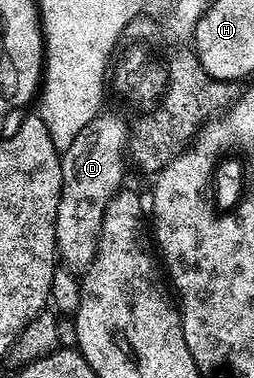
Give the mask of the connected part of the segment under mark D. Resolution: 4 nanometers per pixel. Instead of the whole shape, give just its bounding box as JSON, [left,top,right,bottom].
[55,112,127,272]

